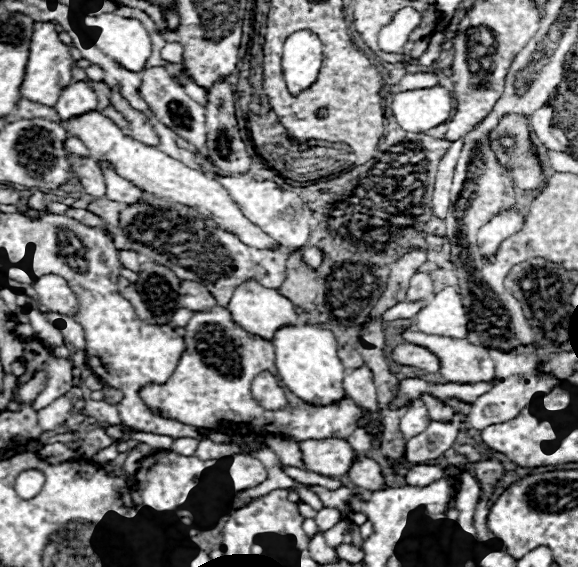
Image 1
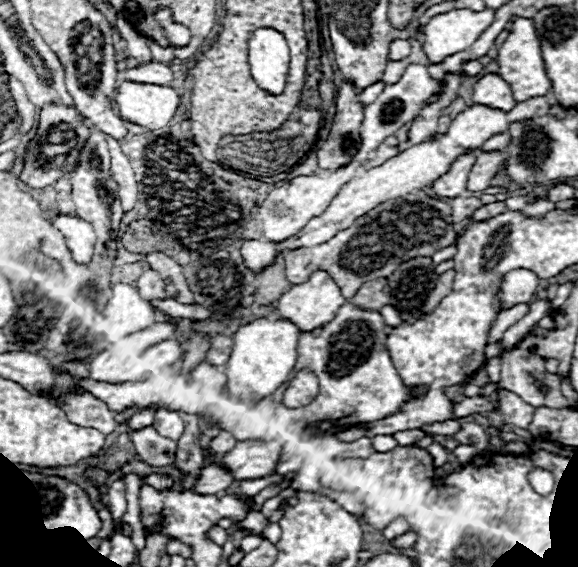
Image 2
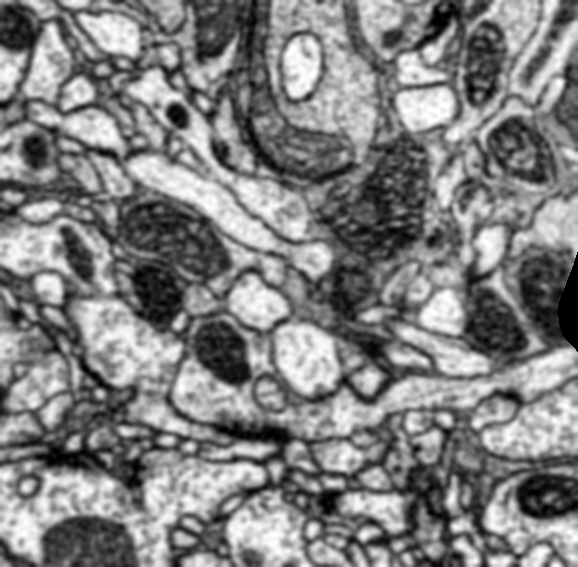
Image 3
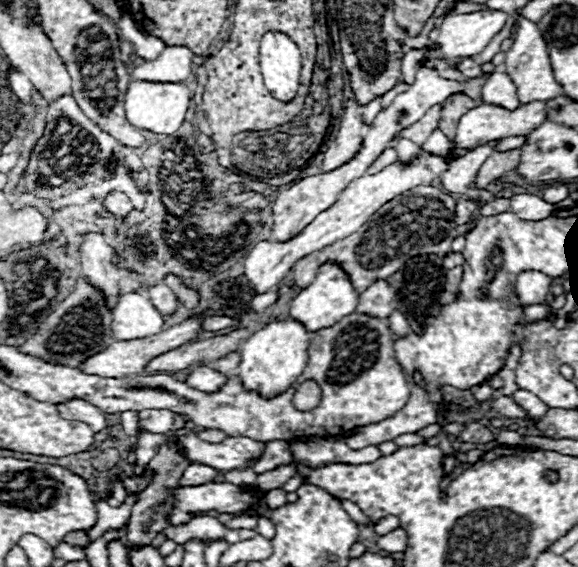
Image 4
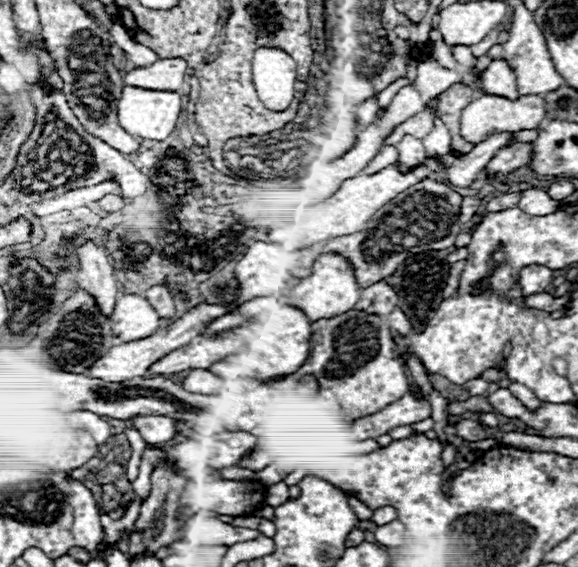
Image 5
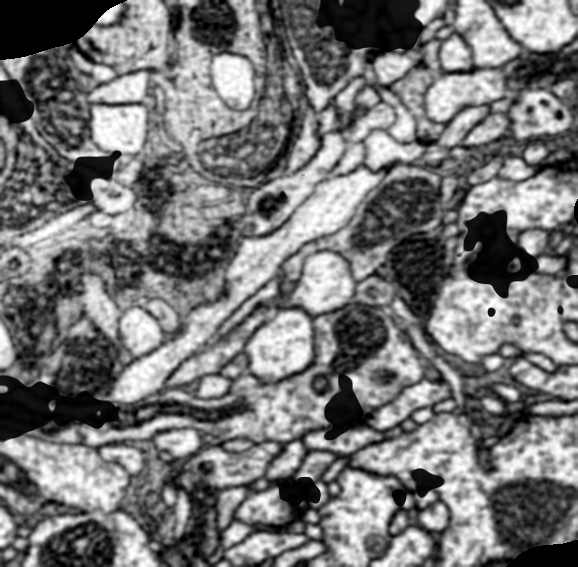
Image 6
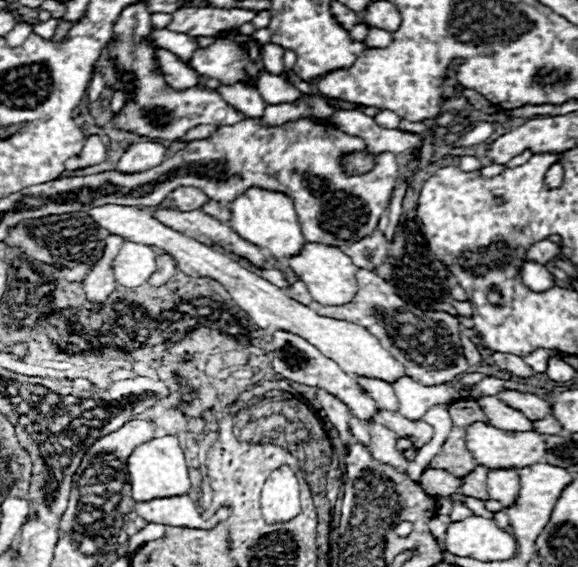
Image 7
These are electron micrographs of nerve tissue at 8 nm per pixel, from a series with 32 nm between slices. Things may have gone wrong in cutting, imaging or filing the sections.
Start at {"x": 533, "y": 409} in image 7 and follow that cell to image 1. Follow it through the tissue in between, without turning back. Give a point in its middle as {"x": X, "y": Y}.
{"x": 92, "y": 180}

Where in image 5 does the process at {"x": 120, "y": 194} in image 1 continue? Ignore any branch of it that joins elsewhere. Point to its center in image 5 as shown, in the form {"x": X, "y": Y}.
{"x": 466, "y": 168}

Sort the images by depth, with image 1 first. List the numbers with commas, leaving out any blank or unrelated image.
1, 2, 3, 4, 5, 6, 7

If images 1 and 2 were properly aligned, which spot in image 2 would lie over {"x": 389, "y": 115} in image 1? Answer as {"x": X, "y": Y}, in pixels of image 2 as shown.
{"x": 181, "y": 111}

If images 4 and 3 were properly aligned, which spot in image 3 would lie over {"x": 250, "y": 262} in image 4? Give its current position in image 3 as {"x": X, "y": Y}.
{"x": 331, "y": 256}

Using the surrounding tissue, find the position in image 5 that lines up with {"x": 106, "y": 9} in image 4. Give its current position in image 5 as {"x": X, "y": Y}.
{"x": 100, "y": 15}

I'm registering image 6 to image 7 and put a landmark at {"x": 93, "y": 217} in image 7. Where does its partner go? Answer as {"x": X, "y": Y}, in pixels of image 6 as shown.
{"x": 113, "y": 392}

